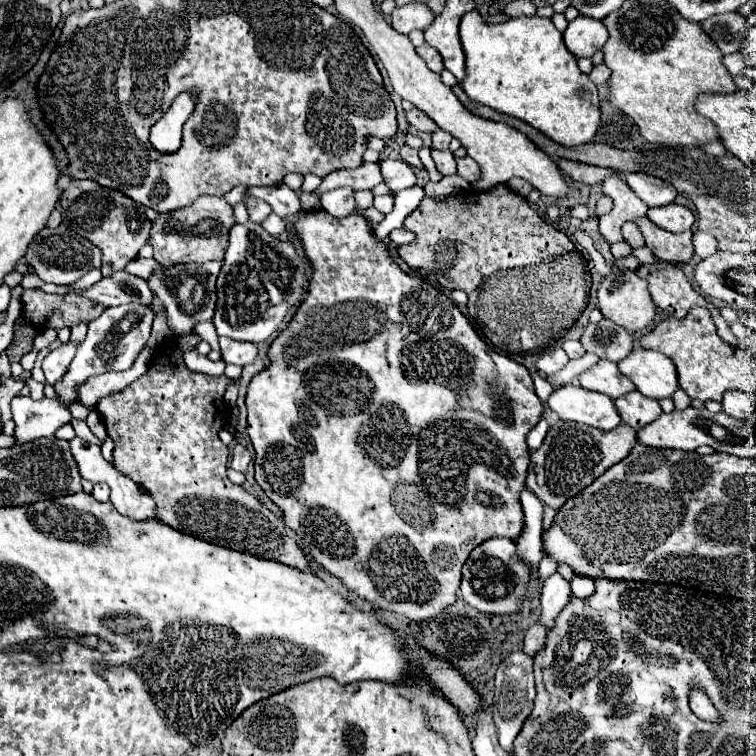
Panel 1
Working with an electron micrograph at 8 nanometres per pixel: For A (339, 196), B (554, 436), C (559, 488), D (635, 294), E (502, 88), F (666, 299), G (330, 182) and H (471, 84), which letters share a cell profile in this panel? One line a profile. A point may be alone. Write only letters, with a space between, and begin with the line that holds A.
A
B C
D
E H
F
G

